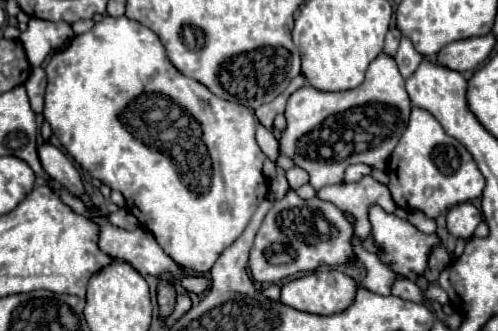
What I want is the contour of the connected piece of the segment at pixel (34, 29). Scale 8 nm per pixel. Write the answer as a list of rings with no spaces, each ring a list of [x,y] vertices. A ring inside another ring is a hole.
[[[31,18],[27,30],[19,36],[33,68],[39,68],[57,48],[67,46],[69,38],[73,38],[73,30],[67,22],[45,22],[39,18]]]

